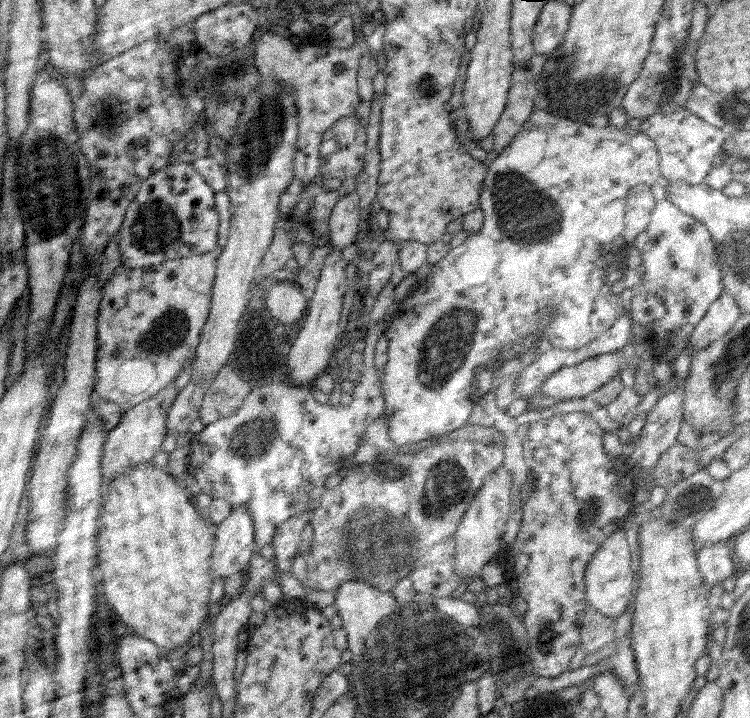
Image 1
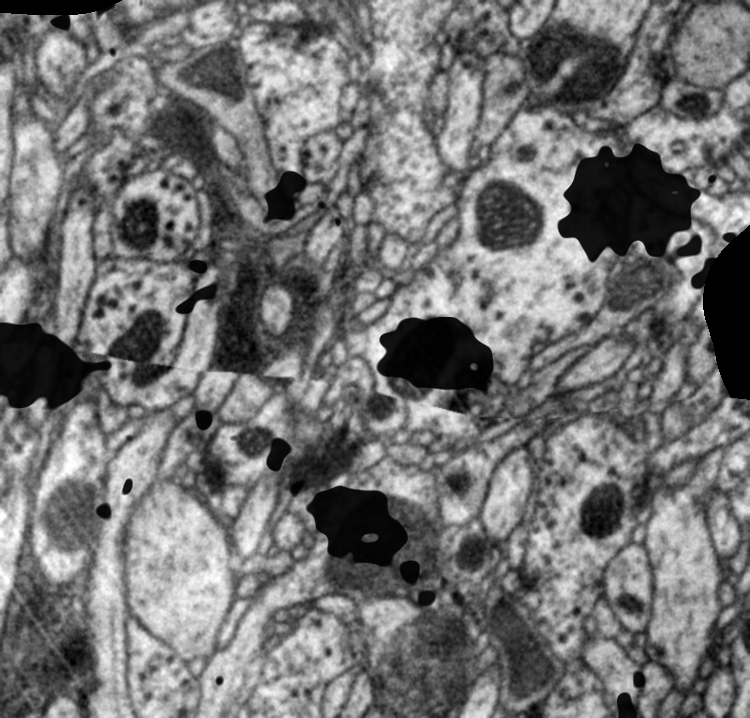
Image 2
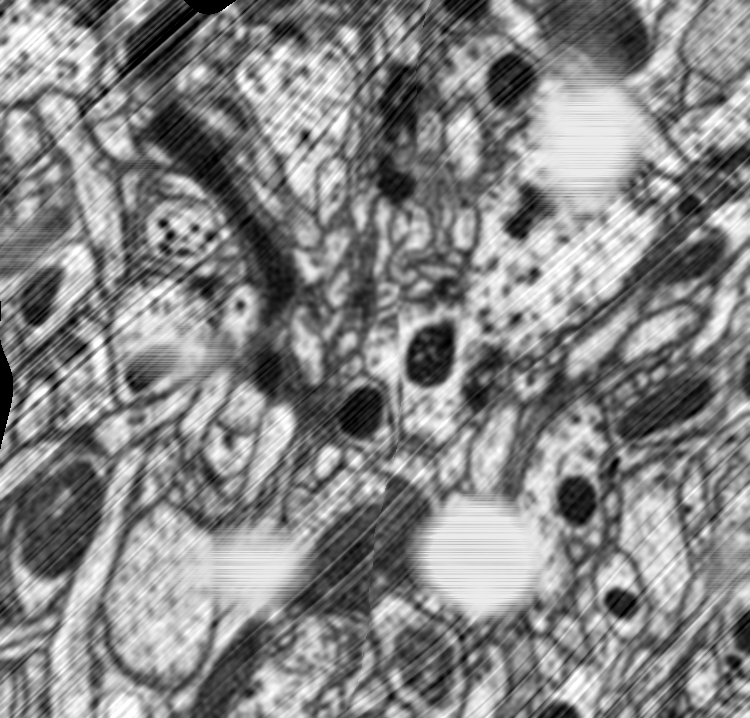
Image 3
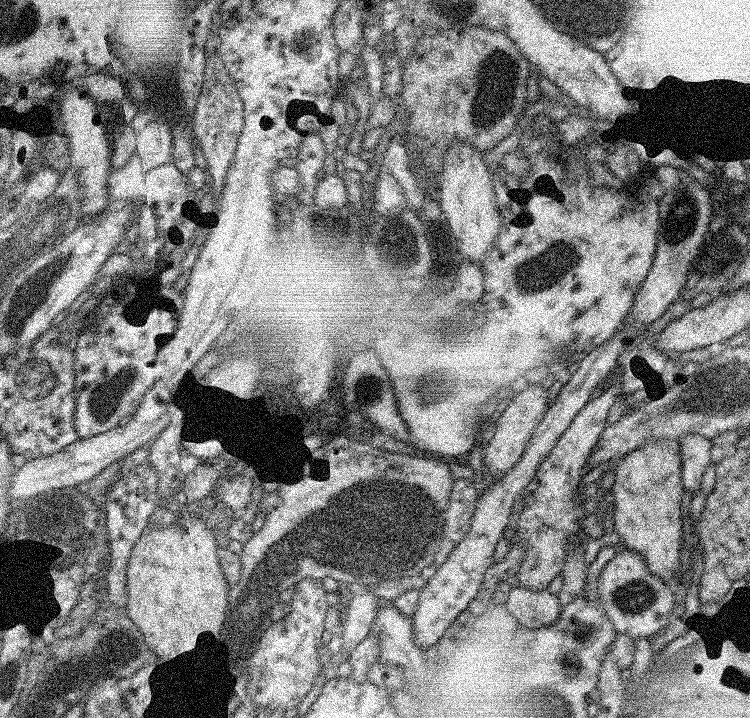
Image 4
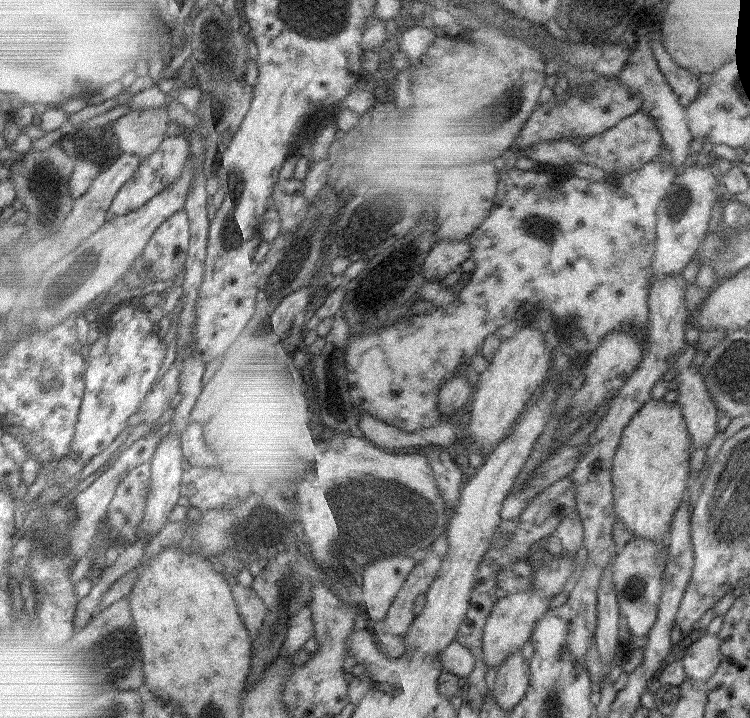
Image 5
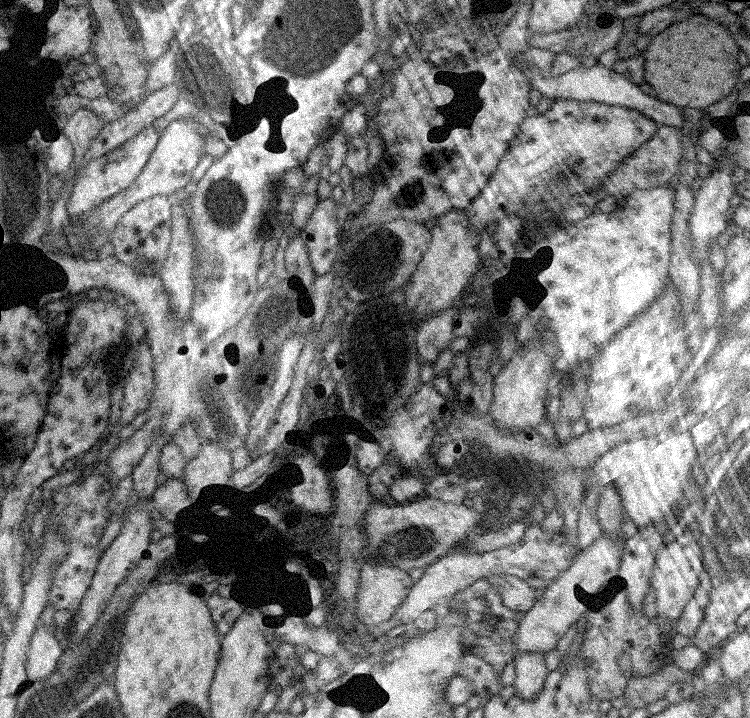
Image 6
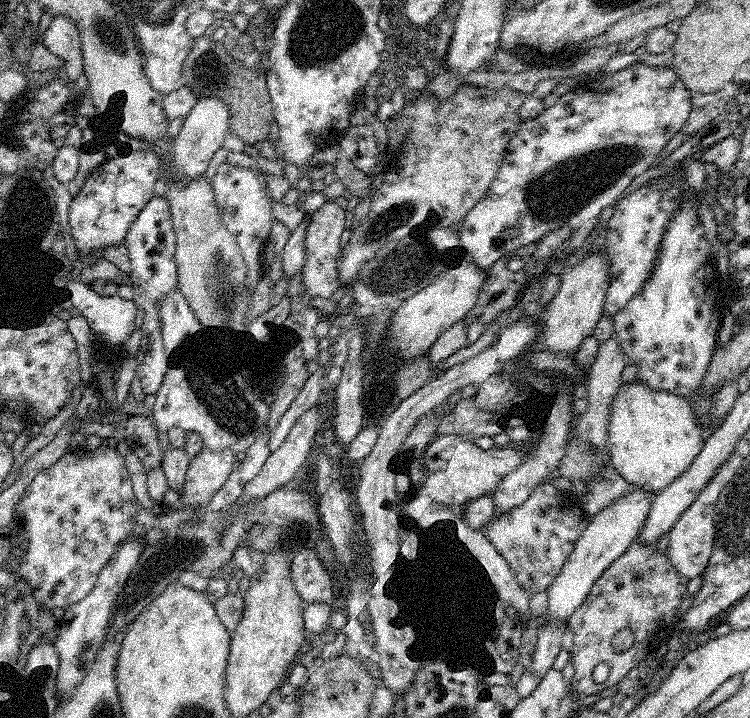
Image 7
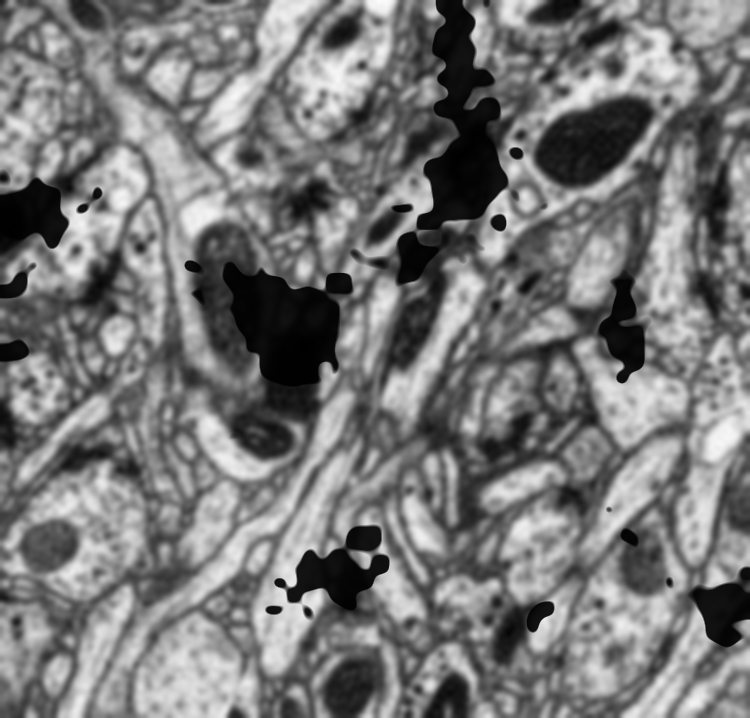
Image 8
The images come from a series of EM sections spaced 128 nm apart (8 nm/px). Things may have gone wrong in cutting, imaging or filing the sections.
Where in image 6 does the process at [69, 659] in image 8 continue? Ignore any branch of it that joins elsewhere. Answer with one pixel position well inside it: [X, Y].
[46, 651]

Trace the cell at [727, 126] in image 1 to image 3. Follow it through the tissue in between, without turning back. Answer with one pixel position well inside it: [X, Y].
[699, 91]

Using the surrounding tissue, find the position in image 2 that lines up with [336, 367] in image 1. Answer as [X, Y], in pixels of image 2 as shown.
[320, 366]

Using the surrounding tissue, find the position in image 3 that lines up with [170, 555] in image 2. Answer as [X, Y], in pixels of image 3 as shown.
[153, 563]

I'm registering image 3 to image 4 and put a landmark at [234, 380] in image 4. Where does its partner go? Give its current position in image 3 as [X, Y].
[248, 409]

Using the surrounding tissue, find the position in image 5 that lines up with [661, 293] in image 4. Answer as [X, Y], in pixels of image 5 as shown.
[654, 278]

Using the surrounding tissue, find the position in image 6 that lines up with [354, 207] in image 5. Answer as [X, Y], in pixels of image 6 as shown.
[352, 235]

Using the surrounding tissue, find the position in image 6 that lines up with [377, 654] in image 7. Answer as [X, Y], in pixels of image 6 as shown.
[343, 661]

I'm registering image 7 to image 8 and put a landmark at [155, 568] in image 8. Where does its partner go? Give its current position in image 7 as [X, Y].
[144, 560]

